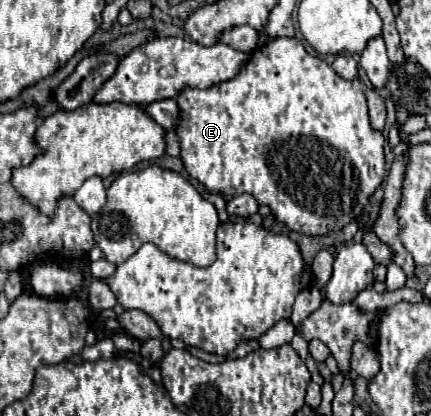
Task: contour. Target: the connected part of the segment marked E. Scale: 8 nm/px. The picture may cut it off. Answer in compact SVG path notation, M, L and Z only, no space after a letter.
M270 38L268 42L260 44L248 58L248 62L240 68L240 72L226 82L214 84L210 88L184 88L178 92L176 102L180 108L180 120L176 126L176 134L180 140L180 160L186 168L186 172L196 178L200 184L206 186L208 192L220 192L224 196L240 196L242 192L252 194L258 204L264 204L272 210L278 222L286 224L288 230L308 234L308 236L322 236L334 230L342 230L348 222L356 220L366 206L372 192L382 184L384 180L384 136L382 132L372 130L368 120L368 108L366 108L366 84L360 80L344 80L340 78L322 58L312 56L306 52L302 42L298 38Z

